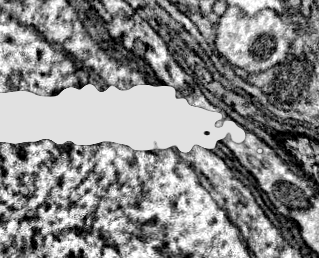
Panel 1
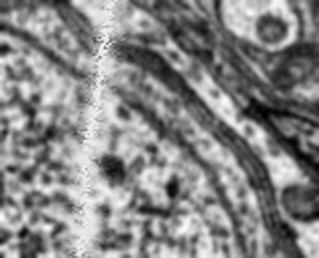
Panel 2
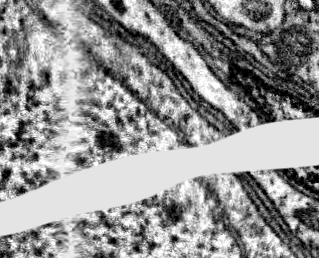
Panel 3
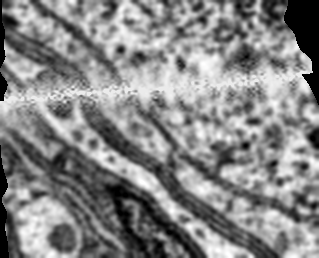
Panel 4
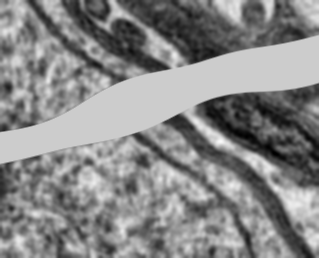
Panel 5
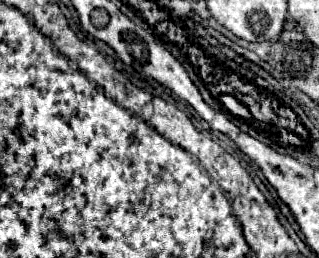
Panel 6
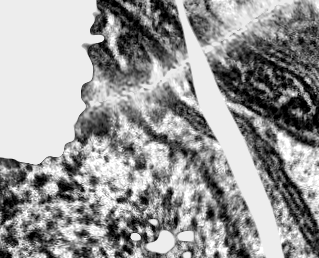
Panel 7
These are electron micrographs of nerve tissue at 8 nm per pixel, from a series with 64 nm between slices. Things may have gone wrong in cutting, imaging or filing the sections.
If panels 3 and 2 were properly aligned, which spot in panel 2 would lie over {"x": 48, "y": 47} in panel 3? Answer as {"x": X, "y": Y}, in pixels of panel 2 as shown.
{"x": 51, "y": 73}

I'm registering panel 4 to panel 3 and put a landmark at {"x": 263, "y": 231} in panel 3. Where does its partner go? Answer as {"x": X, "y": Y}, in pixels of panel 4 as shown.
{"x": 247, "y": 220}

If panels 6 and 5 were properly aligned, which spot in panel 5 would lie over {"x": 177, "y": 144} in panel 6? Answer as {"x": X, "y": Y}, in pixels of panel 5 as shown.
{"x": 182, "y": 164}

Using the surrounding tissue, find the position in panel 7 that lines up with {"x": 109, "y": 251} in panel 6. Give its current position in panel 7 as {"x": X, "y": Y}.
{"x": 121, "y": 254}

